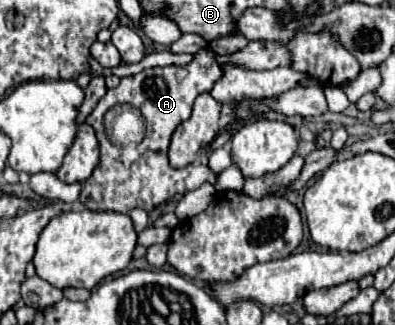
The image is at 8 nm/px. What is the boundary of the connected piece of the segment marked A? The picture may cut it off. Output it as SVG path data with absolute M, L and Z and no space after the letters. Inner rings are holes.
M200 49L194 61L184 67L144 69L138 75L120 79L120 85L116 89L108 89L108 93L98 101L94 111L86 117L86 123L94 127L96 139L100 143L100 165L94 169L90 179L82 183L80 203L90 211L128 213L136 207L152 211L154 207L170 201L174 195L184 195L186 191L200 187L204 181L216 183L216 173L212 173L212 169L204 165L188 165L182 169L170 167L168 145L176 125L190 117L194 99L204 91L212 91L222 73L224 71L216 63L212 53L204 53L204 49ZM116 103L130 103L138 107L146 119L146 137L136 147L116 147L104 135L102 117Z

